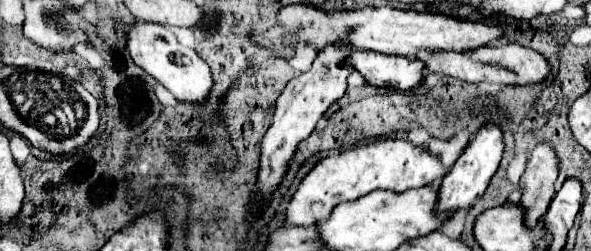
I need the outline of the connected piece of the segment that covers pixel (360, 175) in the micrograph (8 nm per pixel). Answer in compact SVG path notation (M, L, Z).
M381 139L377 143L359 145L349 149L341 155L323 157L299 183L297 191L293 193L287 209L285 209L285 223L293 227L311 227L317 221L325 219L331 209L341 201L359 199L375 189L389 189L389 191L405 191L429 185L435 177L443 177L445 169L441 167L439 159L429 151L411 145L409 141L401 139Z

